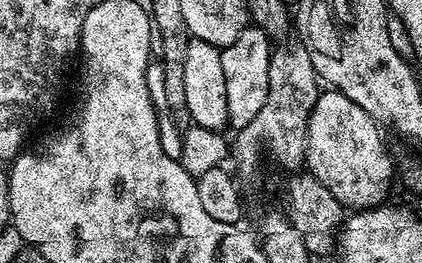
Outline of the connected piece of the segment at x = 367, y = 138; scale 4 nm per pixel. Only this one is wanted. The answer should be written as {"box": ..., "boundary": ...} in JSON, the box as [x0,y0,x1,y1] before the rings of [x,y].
{"box":[306,89,392,209],"boundary":[[[335,89],[321,90],[308,118],[306,167],[344,209],[371,209],[385,202],[392,187],[392,159],[380,136],[381,124]]]}

